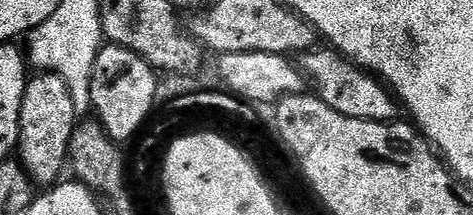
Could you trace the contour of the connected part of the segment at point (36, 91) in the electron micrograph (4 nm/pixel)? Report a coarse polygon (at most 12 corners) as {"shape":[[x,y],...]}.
{"shape":[[58,74],[22,100],[19,161],[37,187],[61,181],[77,125]]}

